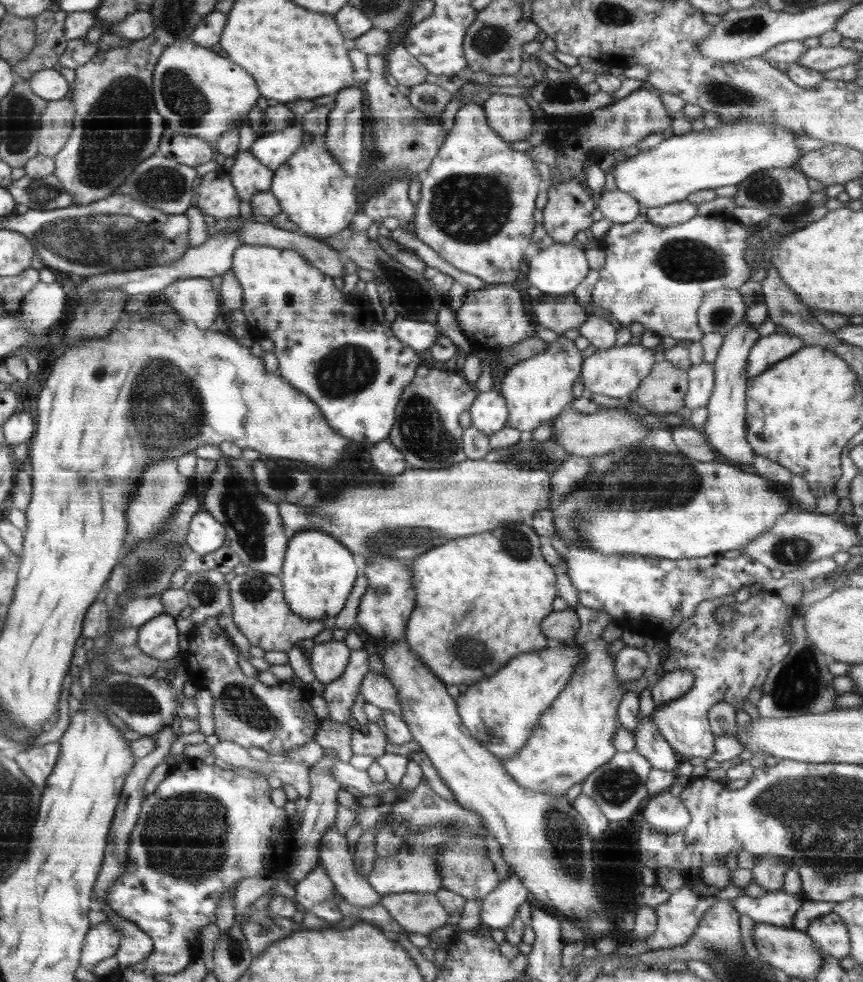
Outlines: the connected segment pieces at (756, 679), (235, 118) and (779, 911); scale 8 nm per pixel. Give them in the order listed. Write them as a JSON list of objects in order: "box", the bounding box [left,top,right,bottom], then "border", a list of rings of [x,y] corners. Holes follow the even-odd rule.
[{"box":[651,591,791,760],"border":[[[761,591],[743,603],[736,601],[734,596],[720,596],[714,600],[706,600],[699,606],[696,606],[694,614],[687,620],[682,621],[672,632],[668,644],[671,648],[668,658],[663,663],[664,670],[688,669],[694,673],[694,682],[692,687],[684,695],[662,703],[655,707],[656,713],[651,715],[654,726],[662,734],[665,742],[671,746],[681,760],[690,760],[693,758],[709,759],[715,752],[714,736],[709,720],[708,711],[712,706],[720,701],[728,701],[735,706],[735,712],[742,709],[744,702],[752,688],[763,686],[766,681],[768,671],[789,653],[791,644],[786,640],[784,627],[788,624],[788,607],[780,596],[776,593]],[[720,606],[730,606],[736,617],[732,619],[730,625],[720,625],[716,617],[712,616],[716,608]]]},{"box":[152,39,260,143],"border":[[[191,39],[174,42],[165,48],[154,69],[152,87],[154,108],[163,117],[166,130],[182,135],[199,136],[211,143],[228,129],[239,129],[242,126],[242,119],[245,116],[248,118],[250,110],[260,96],[248,72],[244,72],[230,60],[218,56],[212,49],[192,42]]]},{"box":[730,891,804,927],"border":[[[768,891],[756,898],[745,895],[730,899],[740,915],[747,914],[755,922],[778,927],[793,927],[794,916],[804,901],[801,893],[790,895],[781,891]]]}]

